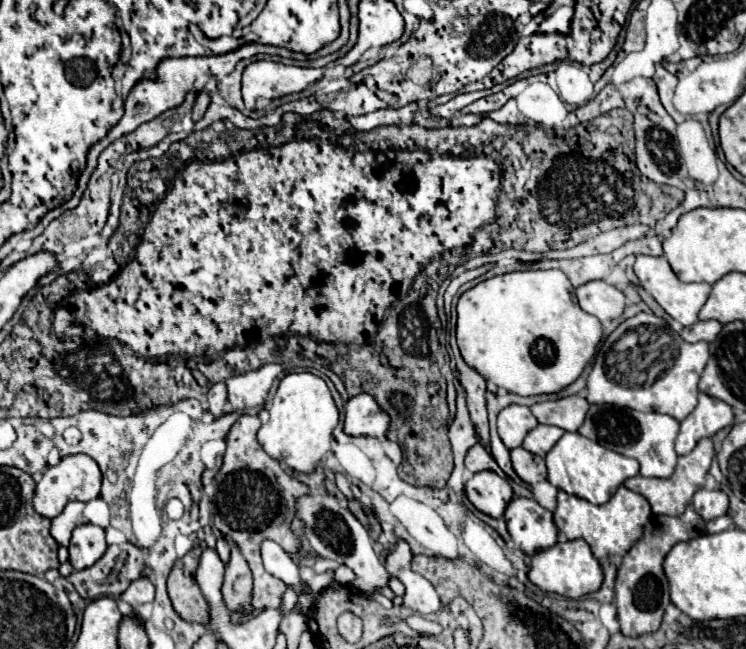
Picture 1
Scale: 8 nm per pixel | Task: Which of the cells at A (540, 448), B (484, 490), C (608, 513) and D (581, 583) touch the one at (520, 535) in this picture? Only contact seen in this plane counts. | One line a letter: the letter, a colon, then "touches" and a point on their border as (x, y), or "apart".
A: apart
B: touches (507, 506)
C: touches (553, 522)
D: touches (543, 548)

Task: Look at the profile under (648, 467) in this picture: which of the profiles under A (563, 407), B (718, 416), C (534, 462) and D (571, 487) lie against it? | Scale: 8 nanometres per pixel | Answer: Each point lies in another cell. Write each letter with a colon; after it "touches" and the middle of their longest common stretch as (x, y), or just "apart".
A: touches (584, 419)
B: touches (675, 440)
C: apart
D: touches (611, 449)

